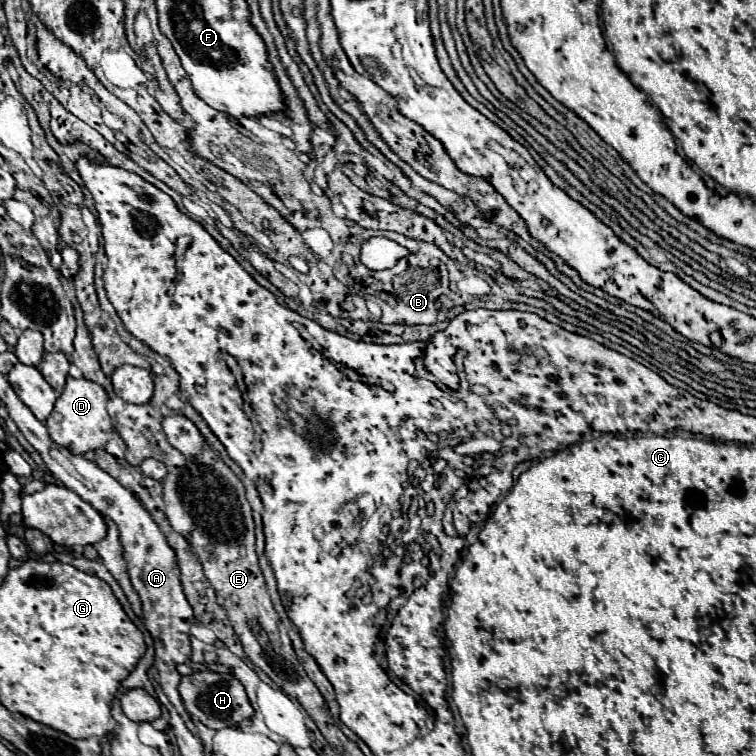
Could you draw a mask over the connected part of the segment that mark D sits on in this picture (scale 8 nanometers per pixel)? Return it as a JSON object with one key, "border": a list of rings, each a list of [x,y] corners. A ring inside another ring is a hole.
{"border":[[[67,378],[63,394],[57,398],[53,414],[47,418],[45,426],[49,430],[49,436],[61,444],[67,446],[75,454],[85,454],[89,450],[103,450],[105,444],[113,438],[113,424],[107,414],[107,404],[109,396],[107,392],[97,386],[95,382],[89,382],[85,378]]]}

